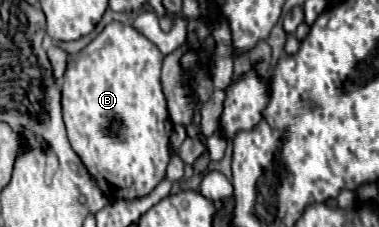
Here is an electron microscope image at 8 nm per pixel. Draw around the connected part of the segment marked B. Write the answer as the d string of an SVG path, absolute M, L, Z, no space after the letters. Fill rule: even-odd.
M121 22L107 24L89 46L69 56L65 76L60 81L62 114L69 142L109 200L133 200L145 196L165 178L165 168L169 162L167 144L173 124L167 114L159 80L161 62L163 54L157 46L131 24Z

